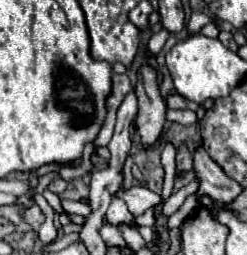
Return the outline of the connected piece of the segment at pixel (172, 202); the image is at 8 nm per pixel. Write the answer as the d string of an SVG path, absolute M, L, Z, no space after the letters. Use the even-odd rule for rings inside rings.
M193 178L187 186L183 186L183 188L177 190L177 192L173 192L167 200L163 200L163 204L161 204L161 212L163 212L165 216L175 214L175 212L179 210L179 206L185 202L185 198L197 190L197 186L199 186L199 182Z

